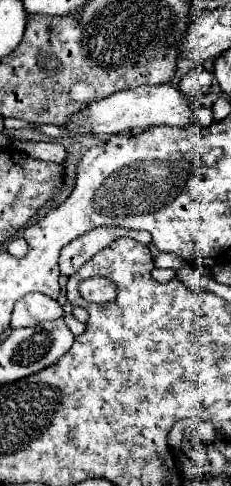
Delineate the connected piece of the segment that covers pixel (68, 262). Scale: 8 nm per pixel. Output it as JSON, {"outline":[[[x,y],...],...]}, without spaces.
{"outline":[[[98,227],[96,231],[90,231],[78,239],[74,239],[72,243],[68,243],[62,253],[60,253],[60,275],[72,277],[80,265],[84,265],[94,253],[106,249],[106,245],[110,245],[110,241],[118,239],[118,237],[132,237],[144,245],[150,245],[152,237],[146,231],[130,231],[130,229],[122,229],[120,227]]]}

